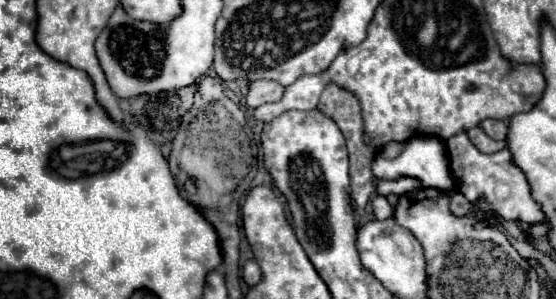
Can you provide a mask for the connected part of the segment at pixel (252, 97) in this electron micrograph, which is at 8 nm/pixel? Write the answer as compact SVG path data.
M256 80L250 82L250 92L246 96L248 108L258 108L266 102L277 102L281 99L285 89L272 80Z

